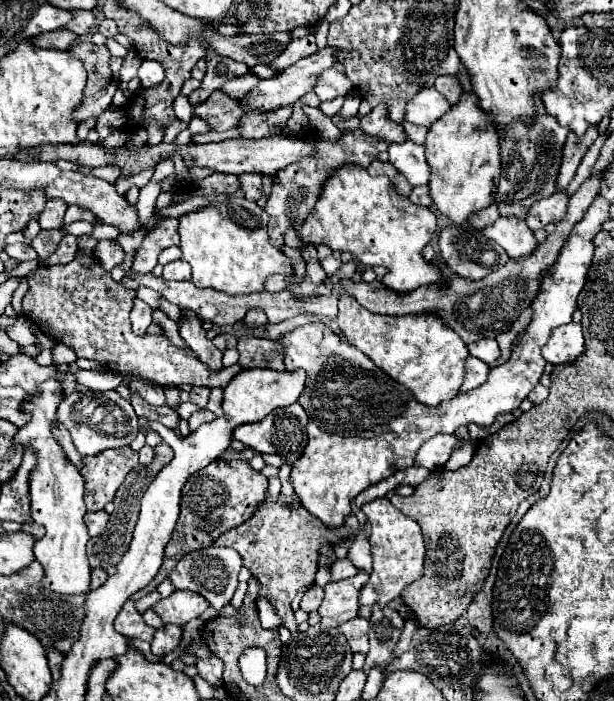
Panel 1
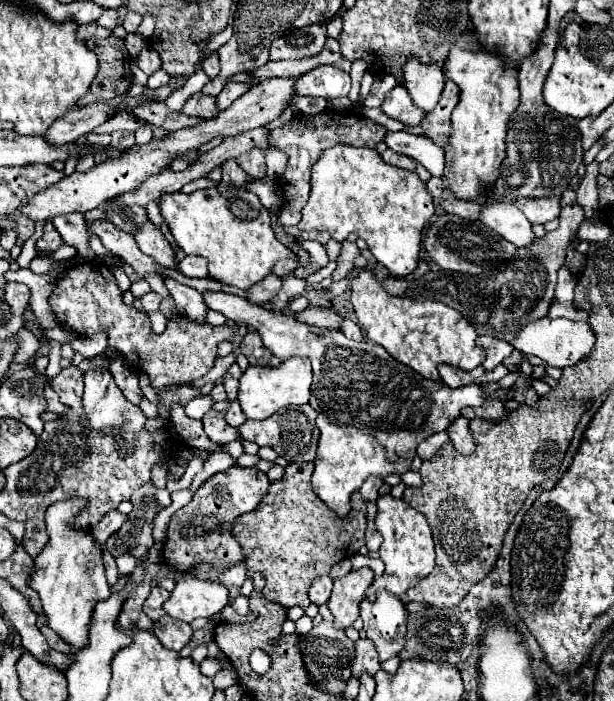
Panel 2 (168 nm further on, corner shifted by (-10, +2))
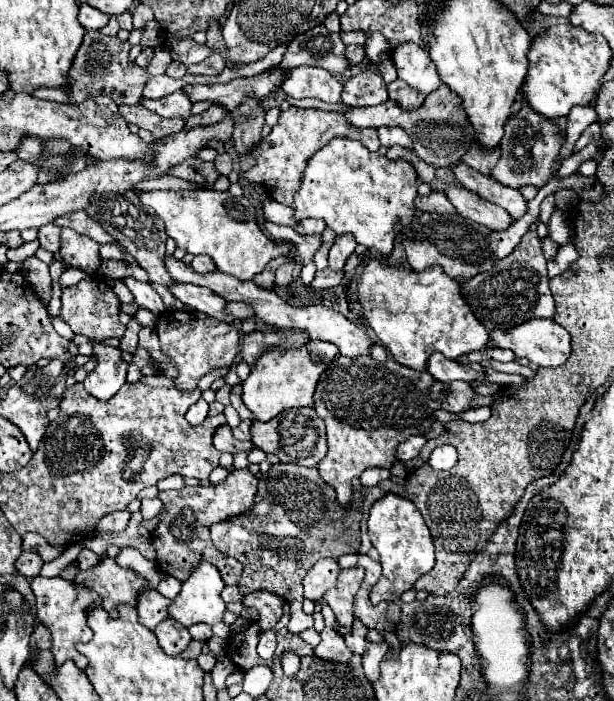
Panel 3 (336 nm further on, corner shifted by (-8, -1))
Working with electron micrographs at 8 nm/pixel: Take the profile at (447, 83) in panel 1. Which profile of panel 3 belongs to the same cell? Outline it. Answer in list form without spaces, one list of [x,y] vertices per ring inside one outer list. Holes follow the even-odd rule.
[[[441,85],[429,99],[425,99],[423,107],[409,113],[399,111],[397,103],[385,101],[375,107],[353,107],[345,113],[347,121],[355,127],[401,127],[413,139],[415,153],[433,167],[449,167],[461,161],[461,157],[469,151],[473,143],[473,129],[469,129],[469,121],[465,119],[465,111],[461,111],[461,99],[445,85]]]

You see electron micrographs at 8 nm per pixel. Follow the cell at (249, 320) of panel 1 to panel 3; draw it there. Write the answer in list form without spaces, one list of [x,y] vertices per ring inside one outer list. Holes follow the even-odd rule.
[[[289,263],[289,265],[281,265],[277,269],[277,275],[275,275],[275,285],[277,287],[287,287],[291,285],[293,281],[299,279],[299,273],[301,273],[301,265],[299,263]]]

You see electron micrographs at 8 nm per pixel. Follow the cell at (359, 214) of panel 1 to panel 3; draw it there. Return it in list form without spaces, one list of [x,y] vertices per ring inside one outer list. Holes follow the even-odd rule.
[[[333,139],[329,145],[319,149],[307,163],[303,171],[301,189],[295,195],[295,219],[303,221],[307,217],[323,219],[327,227],[331,227],[337,235],[353,233],[355,241],[365,245],[367,249],[375,249],[383,259],[391,255],[391,247],[395,241],[395,227],[401,229],[411,227],[415,213],[415,197],[417,197],[417,175],[413,167],[405,161],[389,161],[385,155],[371,153],[365,145],[351,139]]]

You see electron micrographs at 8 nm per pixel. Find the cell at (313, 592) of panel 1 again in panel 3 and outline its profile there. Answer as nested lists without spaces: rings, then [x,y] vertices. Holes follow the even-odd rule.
[[[321,559],[317,561],[309,573],[303,579],[303,589],[305,589],[305,599],[319,601],[323,595],[335,585],[335,579],[339,575],[339,565],[333,559]]]

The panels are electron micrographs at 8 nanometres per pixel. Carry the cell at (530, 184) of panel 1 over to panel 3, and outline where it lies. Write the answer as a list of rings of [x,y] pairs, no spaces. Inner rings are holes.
[[[521,93],[521,109],[505,123],[505,135],[501,139],[501,157],[491,171],[491,177],[513,189],[521,189],[525,185],[541,189],[547,181],[555,179],[555,171],[561,167],[563,159],[559,157],[559,153],[563,143],[567,143],[565,129],[561,129],[545,115],[539,115]]]

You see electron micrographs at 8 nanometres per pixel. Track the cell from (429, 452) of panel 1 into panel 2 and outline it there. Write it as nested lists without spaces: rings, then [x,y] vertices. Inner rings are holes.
[[[437,432],[435,436],[429,436],[427,440],[423,440],[423,442],[419,444],[419,448],[417,448],[417,456],[419,456],[421,460],[431,460],[431,458],[439,452],[441,444],[447,442],[447,440],[449,440],[449,436],[447,436],[445,432]]]

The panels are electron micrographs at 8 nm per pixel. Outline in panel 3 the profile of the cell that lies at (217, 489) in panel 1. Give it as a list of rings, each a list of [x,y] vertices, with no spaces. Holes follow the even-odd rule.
[[[235,469],[225,481],[209,487],[183,487],[179,491],[161,491],[159,499],[165,503],[165,513],[157,529],[153,531],[153,545],[157,551],[157,565],[161,573],[179,581],[187,581],[201,561],[215,565],[225,585],[237,585],[243,575],[243,565],[225,553],[221,553],[209,535],[209,527],[217,521],[225,521],[251,511],[257,495],[257,477],[249,469]]]

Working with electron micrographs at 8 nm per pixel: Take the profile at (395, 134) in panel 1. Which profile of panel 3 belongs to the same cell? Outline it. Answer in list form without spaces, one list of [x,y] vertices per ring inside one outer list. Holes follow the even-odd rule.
[[[395,79],[393,83],[389,83],[387,93],[389,93],[389,99],[393,99],[403,111],[415,111],[415,109],[419,109],[423,105],[423,99],[417,95],[417,91],[413,91],[401,79]]]

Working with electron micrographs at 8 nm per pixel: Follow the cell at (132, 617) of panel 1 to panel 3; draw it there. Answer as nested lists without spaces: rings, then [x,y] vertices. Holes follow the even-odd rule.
[[[101,557],[99,565],[91,567],[89,571],[81,571],[75,581],[87,583],[91,589],[95,589],[103,597],[103,607],[113,619],[119,619],[117,607],[137,607],[139,593],[149,589],[149,581],[145,577],[131,569],[119,567],[115,559],[109,557]]]

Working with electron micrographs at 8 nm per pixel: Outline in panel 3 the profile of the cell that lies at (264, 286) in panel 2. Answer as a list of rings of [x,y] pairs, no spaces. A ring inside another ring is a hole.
[[[227,303],[229,307],[229,313],[233,313],[237,319],[249,319],[249,317],[255,317],[255,309],[249,305],[249,303]]]

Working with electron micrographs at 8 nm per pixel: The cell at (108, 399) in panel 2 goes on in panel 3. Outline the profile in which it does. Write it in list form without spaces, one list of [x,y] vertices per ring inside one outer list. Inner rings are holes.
[[[93,343],[93,355],[99,359],[99,365],[85,377],[83,385],[89,395],[99,401],[111,399],[121,385],[125,383],[127,363],[121,359],[121,351],[115,347]]]

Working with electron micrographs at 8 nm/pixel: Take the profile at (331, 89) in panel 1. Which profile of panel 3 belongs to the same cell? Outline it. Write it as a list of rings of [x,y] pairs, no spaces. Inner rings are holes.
[[[297,67],[289,73],[281,89],[295,99],[315,97],[327,103],[339,103],[343,83],[321,67]]]

